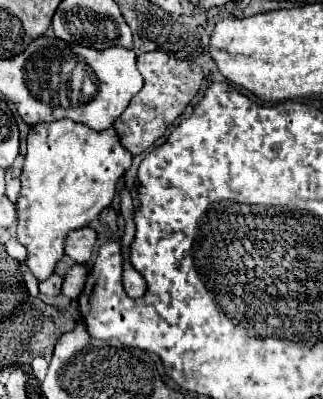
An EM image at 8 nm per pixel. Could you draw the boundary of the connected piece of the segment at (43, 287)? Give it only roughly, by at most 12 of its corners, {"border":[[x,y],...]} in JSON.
{"border":[[51,274],[39,282],[39,292],[47,296],[61,294],[63,278]]}

